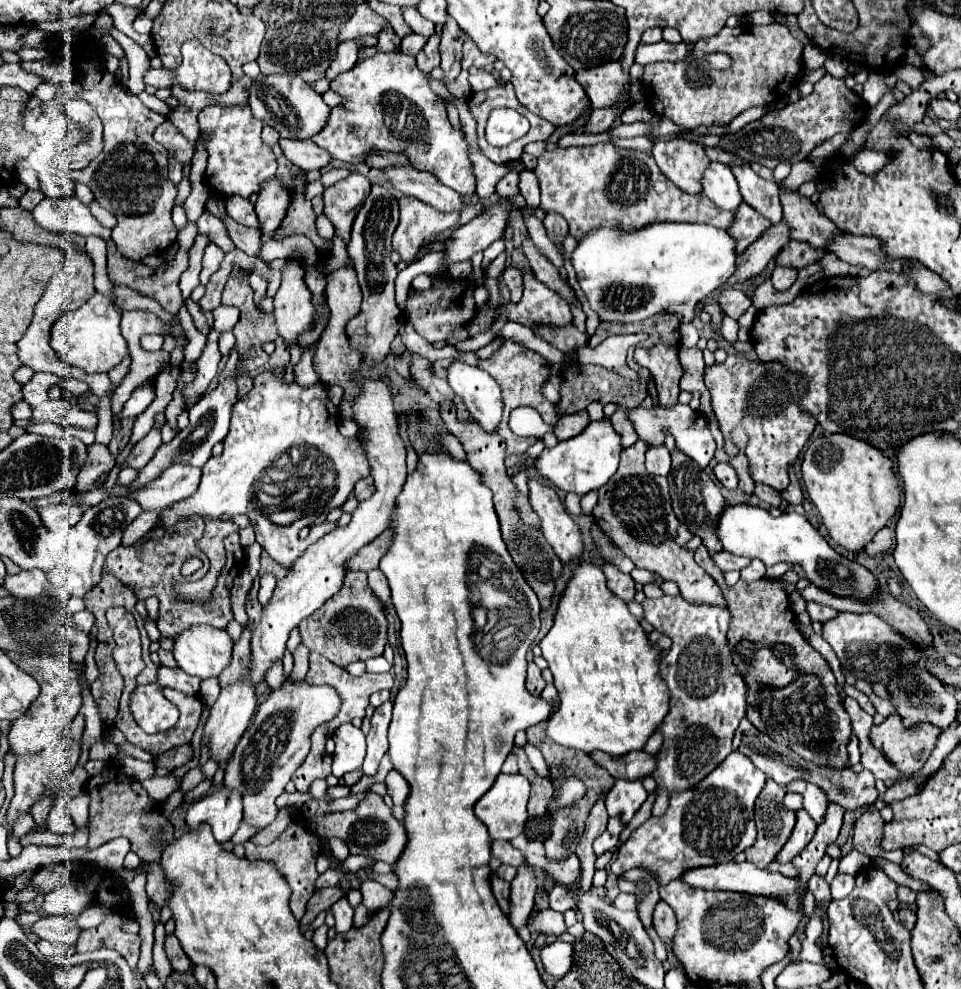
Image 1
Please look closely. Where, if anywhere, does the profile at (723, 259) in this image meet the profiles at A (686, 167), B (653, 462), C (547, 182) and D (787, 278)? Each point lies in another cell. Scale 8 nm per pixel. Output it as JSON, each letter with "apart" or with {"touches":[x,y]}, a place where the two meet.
{"A":"apart","B":"apart","C":{"touches":[650,224]},"D":"apart"}

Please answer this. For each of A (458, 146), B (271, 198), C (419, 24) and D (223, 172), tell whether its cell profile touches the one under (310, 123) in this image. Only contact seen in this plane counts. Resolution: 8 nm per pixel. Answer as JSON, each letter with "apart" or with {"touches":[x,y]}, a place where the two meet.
{"A":{"touches":[324,124]},"B":"apart","C":"apart","D":{"touches":[254,116]}}

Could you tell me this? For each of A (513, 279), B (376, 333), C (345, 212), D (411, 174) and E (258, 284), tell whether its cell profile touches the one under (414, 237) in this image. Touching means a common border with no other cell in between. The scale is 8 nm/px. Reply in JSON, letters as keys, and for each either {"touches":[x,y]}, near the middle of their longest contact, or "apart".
{"A":"apart","B":{"touches":[396,226]},"C":"apart","D":{"touches":[431,205]},"E":"apart"}

